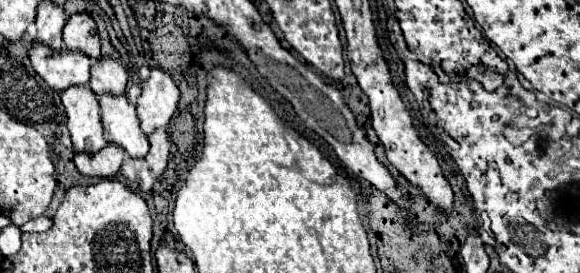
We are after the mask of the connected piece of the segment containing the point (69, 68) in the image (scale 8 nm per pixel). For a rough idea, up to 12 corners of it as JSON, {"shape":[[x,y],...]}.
{"shape":[[28,49],[34,71],[56,91],[88,85],[82,51]]}

